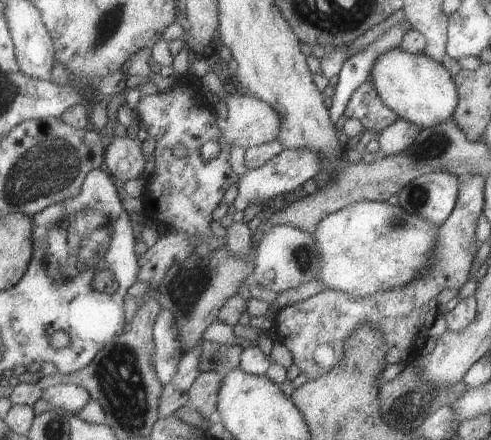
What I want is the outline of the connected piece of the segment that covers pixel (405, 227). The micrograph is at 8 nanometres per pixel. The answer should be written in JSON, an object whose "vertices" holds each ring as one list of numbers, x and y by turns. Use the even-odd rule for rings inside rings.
{"vertices":[[360,201,327,215,317,223,312,236,319,251,317,280,326,289,351,296,373,295,411,283,427,267,439,225,407,213,403,207,387,202]]}

